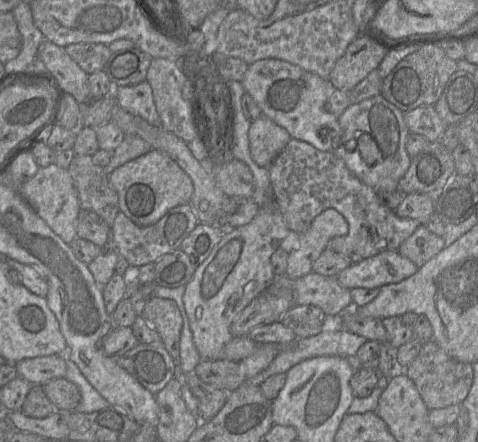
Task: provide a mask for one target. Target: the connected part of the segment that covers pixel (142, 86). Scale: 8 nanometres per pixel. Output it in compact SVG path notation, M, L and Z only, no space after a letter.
M147 80L132 86L114 87L113 96L119 106L128 113L143 118L153 126L162 127L152 88Z

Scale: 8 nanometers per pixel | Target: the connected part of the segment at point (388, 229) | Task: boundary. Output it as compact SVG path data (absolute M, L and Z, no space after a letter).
M291 138L268 167L274 199L290 231L304 233L314 218L326 209L337 210L348 223L348 233L332 238L327 248L360 262L384 251L397 250L421 225L409 218L400 218L380 202L376 192L346 167L332 152L321 151L311 144Z

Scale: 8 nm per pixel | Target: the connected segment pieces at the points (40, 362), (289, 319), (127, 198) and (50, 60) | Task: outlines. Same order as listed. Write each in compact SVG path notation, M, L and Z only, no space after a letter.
M65 355L24 359L14 365L18 377L23 378L31 385L43 385L50 380L64 378L67 368Z
M295 305L280 319L285 327L290 328L297 338L312 337L323 330L325 313L314 305Z
M156 149L117 167L108 175L108 181L118 194L119 210L142 227L155 224L170 209L189 203L194 190L192 180L184 170Z
M44 39L38 47L38 55L47 68L46 70L56 78L66 93L71 94L80 105L89 104L91 102L88 74L67 54L64 47Z

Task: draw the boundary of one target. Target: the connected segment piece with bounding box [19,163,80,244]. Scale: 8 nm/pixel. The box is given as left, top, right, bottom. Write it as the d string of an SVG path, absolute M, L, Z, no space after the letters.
M52 163L19 186L19 194L61 239L69 244L77 237L76 219L80 211L78 194L67 169Z

